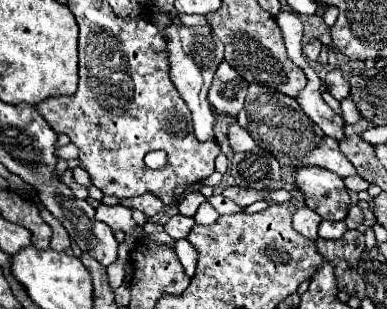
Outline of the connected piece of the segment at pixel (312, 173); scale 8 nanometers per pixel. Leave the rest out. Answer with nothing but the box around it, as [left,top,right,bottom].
[292,167,350,221]

